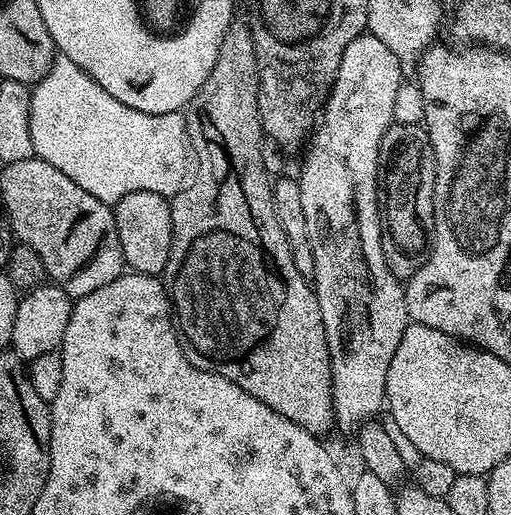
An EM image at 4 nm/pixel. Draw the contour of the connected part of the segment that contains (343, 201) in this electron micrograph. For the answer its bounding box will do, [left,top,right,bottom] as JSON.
[298,32,410,432]

